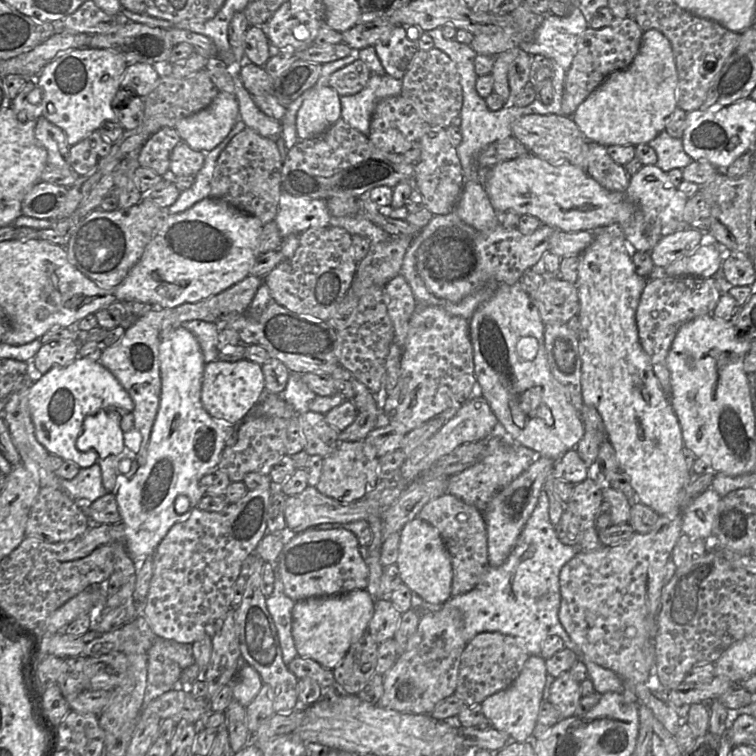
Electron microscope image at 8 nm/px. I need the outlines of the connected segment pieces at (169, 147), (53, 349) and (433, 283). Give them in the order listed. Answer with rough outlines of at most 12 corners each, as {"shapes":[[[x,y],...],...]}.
{"shapes":[[[173,127],[152,134],[137,152],[140,167],[169,176],[181,141]],[[73,340],[43,344],[31,362],[37,375],[79,356]],[[555,229],[435,230],[416,251],[427,290],[450,302],[513,285]]]}

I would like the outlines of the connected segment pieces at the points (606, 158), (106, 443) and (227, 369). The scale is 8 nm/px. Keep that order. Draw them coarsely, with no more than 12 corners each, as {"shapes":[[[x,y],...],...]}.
{"shapes":[[[588,141],[587,174],[607,190],[625,192],[632,176],[605,146]],[[103,409],[84,420],[80,451],[100,459],[125,447],[120,410]],[[204,366],[201,403],[238,424],[265,393],[262,367]]]}

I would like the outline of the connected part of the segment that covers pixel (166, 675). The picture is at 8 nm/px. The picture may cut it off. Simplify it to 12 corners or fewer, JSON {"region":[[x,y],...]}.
{"region":[[156,635],[148,651],[148,695],[178,687],[194,664],[191,645]]}

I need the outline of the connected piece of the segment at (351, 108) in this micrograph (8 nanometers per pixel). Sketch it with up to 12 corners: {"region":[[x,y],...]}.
{"region":[[371,74],[340,96],[341,119],[368,137],[377,104],[399,96],[402,79]]}

